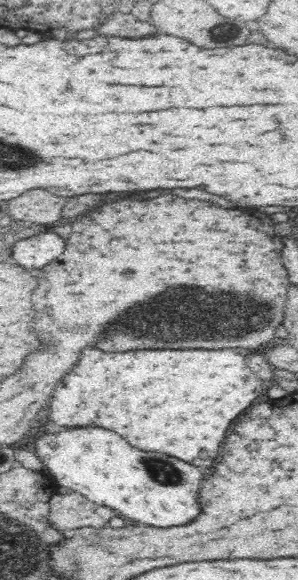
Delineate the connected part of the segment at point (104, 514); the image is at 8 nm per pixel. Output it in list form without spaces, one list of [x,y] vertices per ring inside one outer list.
[[[62,489],[50,501],[50,519],[59,529],[105,527],[121,513],[87,499],[82,493]]]

